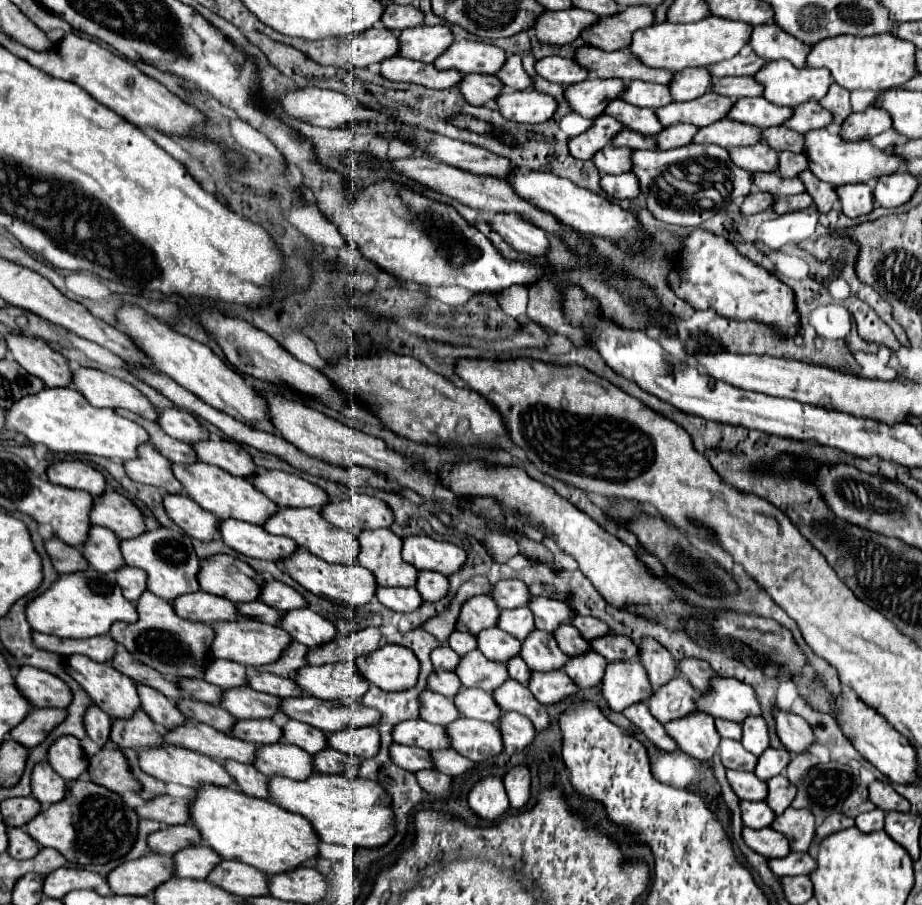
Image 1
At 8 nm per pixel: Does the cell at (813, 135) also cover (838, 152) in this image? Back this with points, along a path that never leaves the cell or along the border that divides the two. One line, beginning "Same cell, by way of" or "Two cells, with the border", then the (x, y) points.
Same cell, by way of (822, 144)

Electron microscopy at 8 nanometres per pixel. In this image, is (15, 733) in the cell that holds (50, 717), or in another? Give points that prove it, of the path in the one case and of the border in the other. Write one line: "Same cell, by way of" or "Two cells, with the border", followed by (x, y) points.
Same cell, by way of (32, 726)

